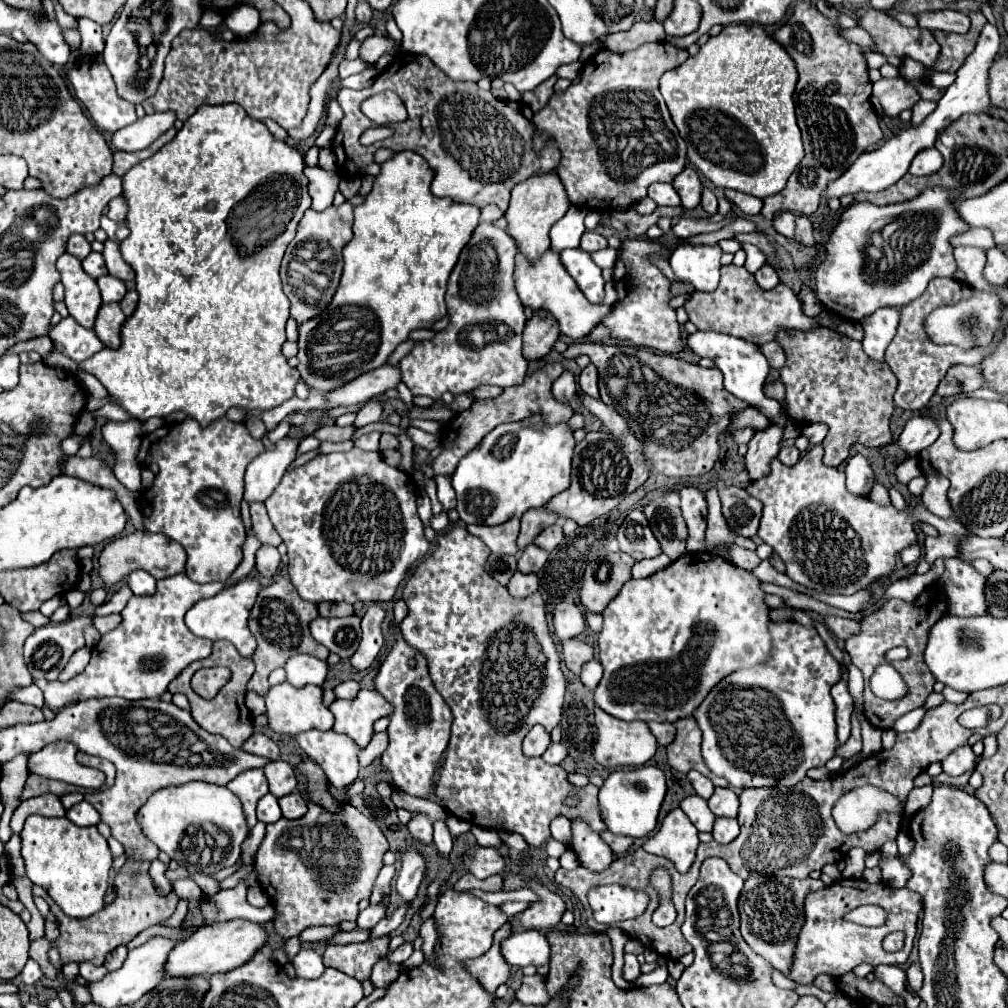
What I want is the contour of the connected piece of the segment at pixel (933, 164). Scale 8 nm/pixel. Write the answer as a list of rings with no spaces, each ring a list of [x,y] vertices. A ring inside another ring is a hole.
[[[932,147],[932,149],[922,149],[916,153],[916,157],[910,163],[910,173],[912,175],[930,175],[936,173],[942,167],[942,155]]]

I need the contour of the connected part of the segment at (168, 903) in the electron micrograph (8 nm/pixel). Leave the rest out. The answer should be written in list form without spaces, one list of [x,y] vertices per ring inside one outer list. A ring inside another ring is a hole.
[[[128,859],[126,865],[122,867],[122,871],[116,875],[116,879],[120,879],[120,897],[116,897],[112,903],[108,903],[104,909],[100,909],[98,913],[86,917],[86,919],[76,919],[76,917],[68,917],[62,913],[62,909],[52,901],[50,903],[50,911],[56,915],[56,921],[58,921],[58,929],[60,929],[60,937],[52,943],[52,941],[46,941],[46,939],[38,939],[38,941],[32,941],[30,945],[30,957],[34,961],[40,963],[42,971],[44,971],[44,977],[48,979],[54,979],[56,977],[56,967],[48,961],[46,957],[46,951],[56,945],[58,951],[60,951],[60,959],[62,959],[62,965],[68,963],[68,961],[76,961],[76,963],[82,963],[82,961],[90,961],[94,965],[104,965],[106,961],[106,955],[116,949],[118,945],[126,945],[130,939],[134,939],[140,931],[156,925],[156,923],[164,923],[174,911],[176,911],[176,903],[178,903],[178,897],[176,893],[168,893],[168,895],[160,895],[156,893],[156,887],[152,885],[152,881],[148,881],[146,875],[142,875],[138,881],[132,881],[132,873],[134,871],[142,871],[146,873],[144,865],[150,865],[150,863],[140,863],[140,865],[132,865],[132,861]]]

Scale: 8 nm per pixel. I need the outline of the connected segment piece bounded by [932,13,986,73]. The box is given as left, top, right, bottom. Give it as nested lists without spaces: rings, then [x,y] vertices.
[[[970,13],[968,15],[972,25],[968,33],[944,33],[944,31],[934,31],[936,41],[940,43],[942,51],[938,61],[934,63],[934,71],[946,71],[946,73],[956,73],[956,69],[964,63],[964,59],[972,53],[976,45],[976,37],[980,29],[986,25],[986,17],[982,13]]]

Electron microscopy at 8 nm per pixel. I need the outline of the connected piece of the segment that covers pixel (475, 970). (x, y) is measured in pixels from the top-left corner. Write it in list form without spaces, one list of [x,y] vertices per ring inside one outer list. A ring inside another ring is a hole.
[[[502,925],[494,933],[492,947],[482,957],[468,961],[468,971],[484,985],[484,989],[488,993],[494,993],[498,989],[498,985],[508,983],[508,979],[510,979],[510,965],[504,961],[504,955],[500,953],[500,943],[504,939],[508,939],[510,933],[512,933],[510,925]]]

